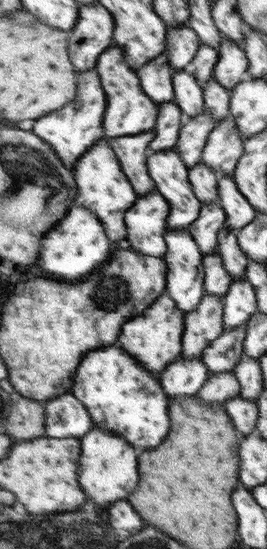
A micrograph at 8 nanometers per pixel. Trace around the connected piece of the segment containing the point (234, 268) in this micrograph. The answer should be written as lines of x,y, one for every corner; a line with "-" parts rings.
225,228
218,236
217,252
220,252
225,270
232,276
233,280
246,275
250,260
246,252
238,244
240,230
229,230

